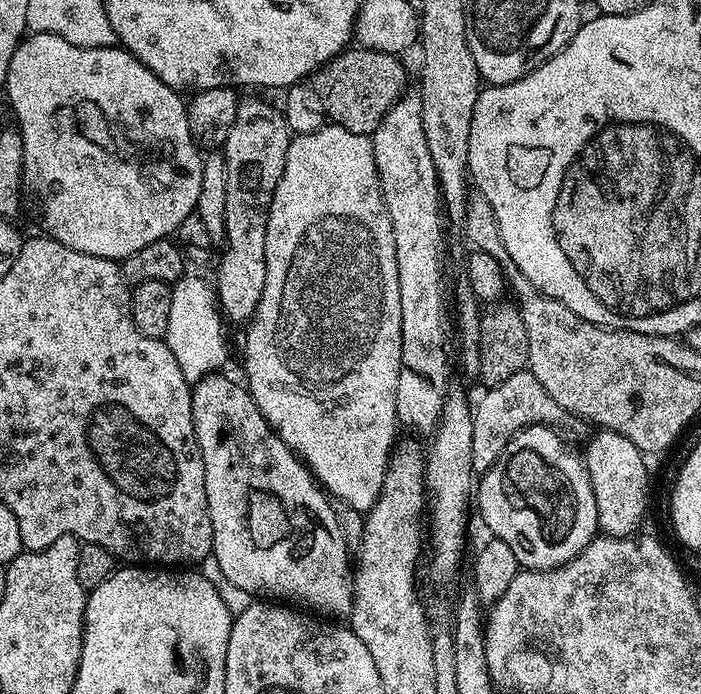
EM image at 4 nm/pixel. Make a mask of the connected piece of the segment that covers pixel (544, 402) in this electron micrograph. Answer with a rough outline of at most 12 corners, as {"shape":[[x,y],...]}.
{"shape":[[530,371],[484,390],[472,410],[472,471],[516,433],[566,413]]}

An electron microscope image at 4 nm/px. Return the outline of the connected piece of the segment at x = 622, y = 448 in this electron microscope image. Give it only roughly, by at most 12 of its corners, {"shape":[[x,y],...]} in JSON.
{"shape":[[597,431],[582,452],[606,536],[631,536],[648,508],[645,453]]}

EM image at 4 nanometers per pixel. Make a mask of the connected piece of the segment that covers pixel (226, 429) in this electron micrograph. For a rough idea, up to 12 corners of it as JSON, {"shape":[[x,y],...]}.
{"shape":[[247,387],[192,389],[212,556],[253,598],[351,617],[333,501]]}

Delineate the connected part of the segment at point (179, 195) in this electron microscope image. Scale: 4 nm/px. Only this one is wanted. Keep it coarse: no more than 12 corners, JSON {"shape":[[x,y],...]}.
{"shape":[[123,46],[2,82],[43,231],[122,262],[193,219],[188,105]]}

